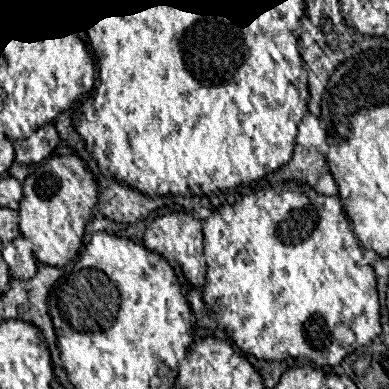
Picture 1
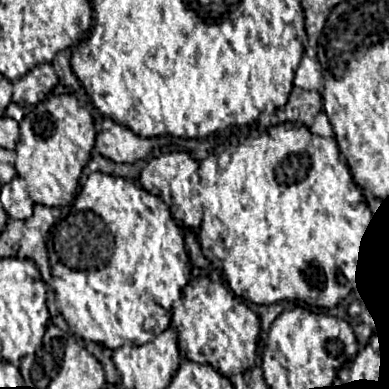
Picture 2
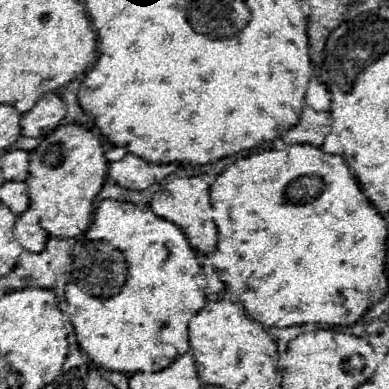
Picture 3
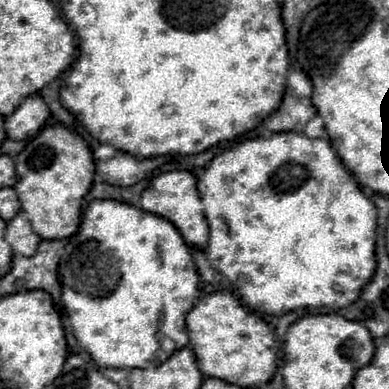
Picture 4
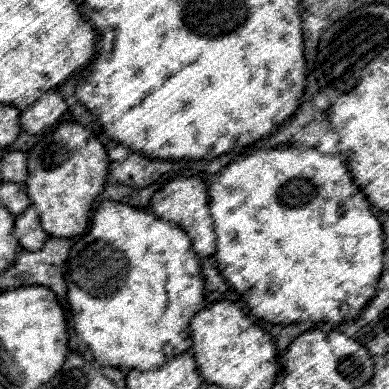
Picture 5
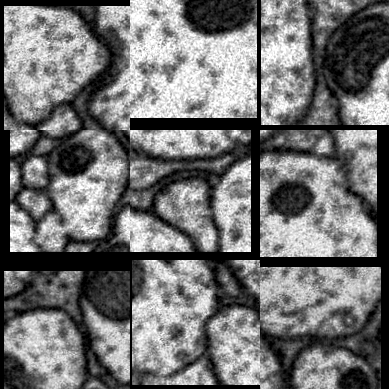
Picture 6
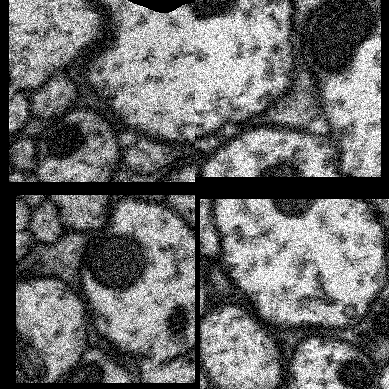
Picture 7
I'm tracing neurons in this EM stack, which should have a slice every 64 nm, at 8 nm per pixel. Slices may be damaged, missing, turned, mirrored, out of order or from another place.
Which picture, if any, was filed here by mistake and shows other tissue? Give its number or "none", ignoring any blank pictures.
none

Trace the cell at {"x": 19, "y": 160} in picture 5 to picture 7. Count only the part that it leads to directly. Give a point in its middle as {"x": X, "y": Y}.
{"x": 24, "y": 150}

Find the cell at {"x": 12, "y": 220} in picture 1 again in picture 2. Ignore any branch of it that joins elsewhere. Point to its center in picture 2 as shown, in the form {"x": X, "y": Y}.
{"x": 2, "y": 162}

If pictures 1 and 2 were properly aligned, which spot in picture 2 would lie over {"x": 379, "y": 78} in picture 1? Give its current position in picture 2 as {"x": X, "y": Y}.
{"x": 376, "y": 21}

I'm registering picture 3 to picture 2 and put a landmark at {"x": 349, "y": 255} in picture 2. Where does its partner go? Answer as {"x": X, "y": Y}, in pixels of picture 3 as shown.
{"x": 364, "y": 273}

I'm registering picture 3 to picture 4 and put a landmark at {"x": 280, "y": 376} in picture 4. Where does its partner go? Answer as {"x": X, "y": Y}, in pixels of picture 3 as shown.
{"x": 279, "y": 388}

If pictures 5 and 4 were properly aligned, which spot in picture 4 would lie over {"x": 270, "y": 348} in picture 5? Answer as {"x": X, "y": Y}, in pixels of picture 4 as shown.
{"x": 269, "y": 336}

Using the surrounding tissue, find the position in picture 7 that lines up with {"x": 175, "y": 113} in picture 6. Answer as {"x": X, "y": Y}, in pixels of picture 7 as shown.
{"x": 177, "y": 103}

